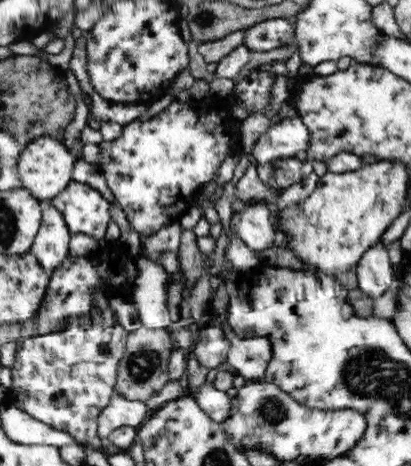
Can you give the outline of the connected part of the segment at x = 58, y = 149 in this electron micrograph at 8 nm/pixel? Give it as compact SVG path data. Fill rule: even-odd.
M50 136L37 138L23 149L18 160L18 170L22 186L39 201L52 200L62 193L72 182L75 157L64 143Z

